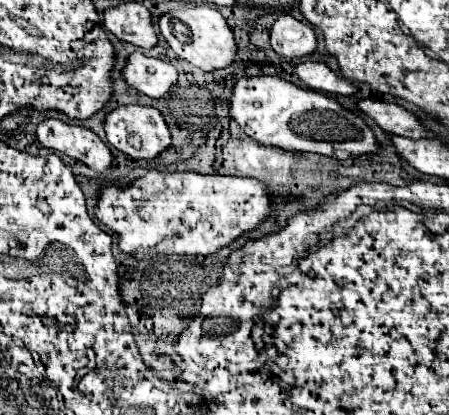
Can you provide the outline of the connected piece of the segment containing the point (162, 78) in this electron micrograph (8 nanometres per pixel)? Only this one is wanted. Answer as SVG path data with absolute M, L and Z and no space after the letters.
M133 52L123 70L125 82L137 88L149 98L163 98L171 86L179 80L177 68L159 58L147 58L141 52Z

